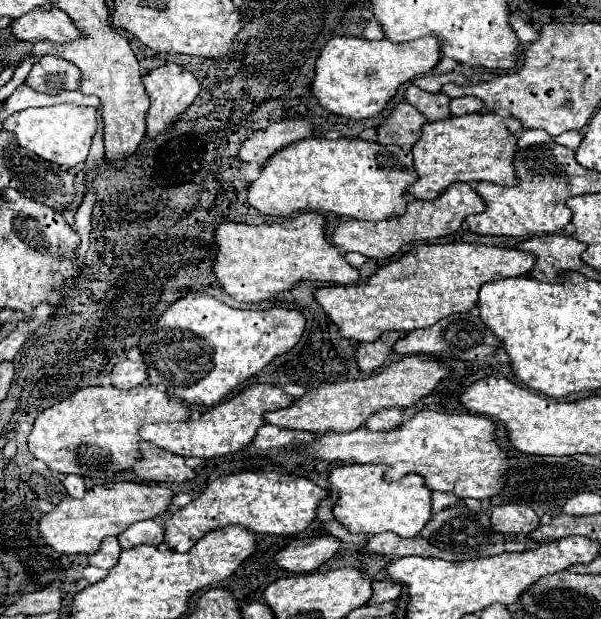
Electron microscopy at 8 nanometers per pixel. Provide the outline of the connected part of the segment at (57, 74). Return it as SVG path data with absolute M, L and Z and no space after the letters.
M43 55L41 61L33 65L25 83L35 91L59 95L61 91L79 91L81 73L73 63L61 57Z

